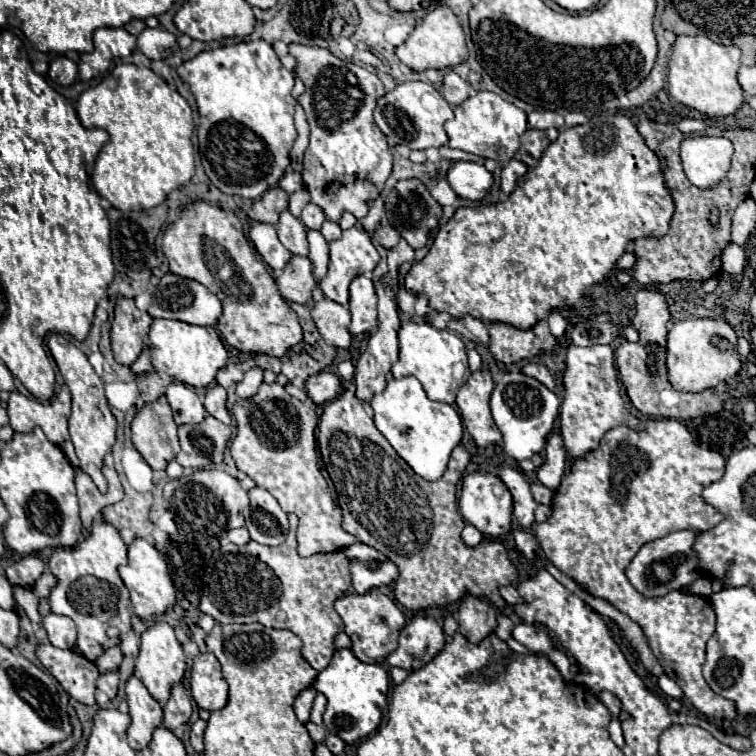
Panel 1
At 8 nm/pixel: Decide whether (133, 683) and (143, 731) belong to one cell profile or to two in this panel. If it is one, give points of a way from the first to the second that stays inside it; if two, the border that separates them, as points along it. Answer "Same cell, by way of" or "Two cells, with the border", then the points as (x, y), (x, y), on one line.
Same cell, by way of (137, 722)

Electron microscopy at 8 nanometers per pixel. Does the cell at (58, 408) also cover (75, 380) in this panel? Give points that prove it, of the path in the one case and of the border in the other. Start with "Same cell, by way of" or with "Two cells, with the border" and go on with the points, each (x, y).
Two cells, with the border (64, 386), (67, 386), (69, 388), (72, 399), (71, 418), (69, 419), (70, 440)

